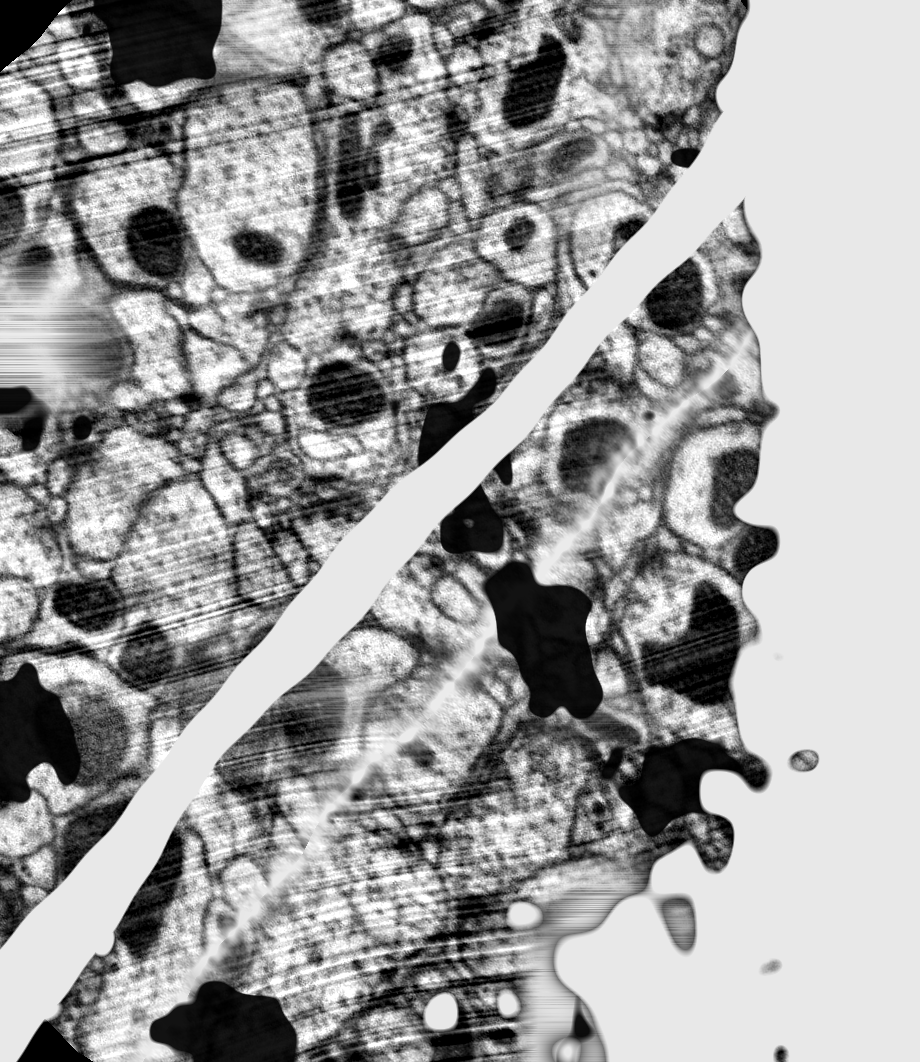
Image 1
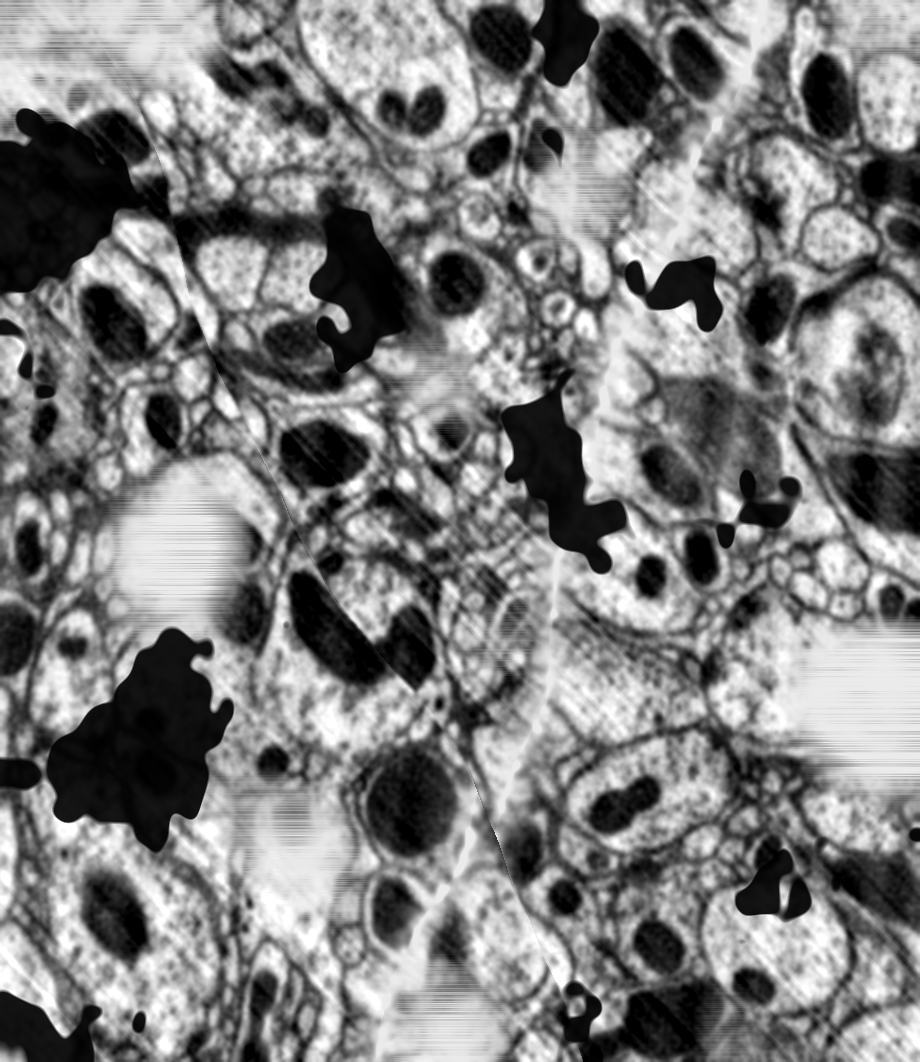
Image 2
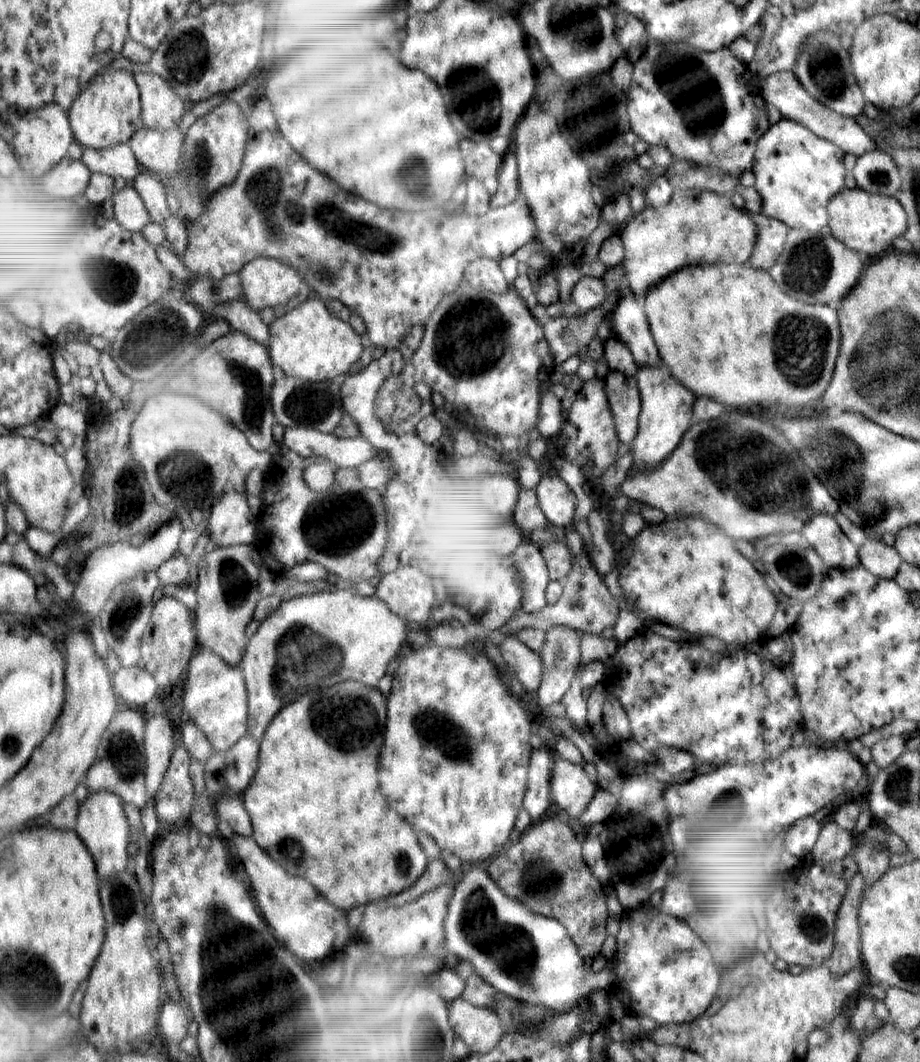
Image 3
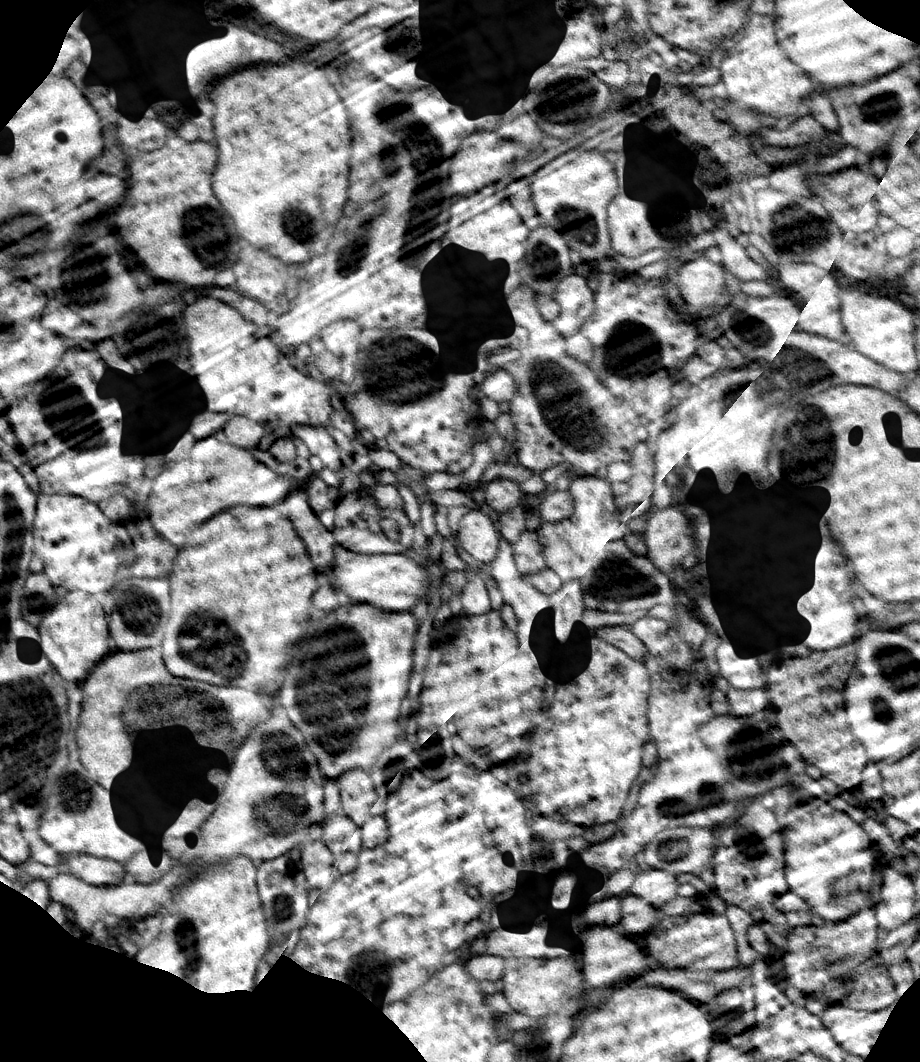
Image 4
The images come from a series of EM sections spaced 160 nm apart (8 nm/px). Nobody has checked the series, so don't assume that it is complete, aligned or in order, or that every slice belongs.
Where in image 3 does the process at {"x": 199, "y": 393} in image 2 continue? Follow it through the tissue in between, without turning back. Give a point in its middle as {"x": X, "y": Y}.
{"x": 231, "y": 524}

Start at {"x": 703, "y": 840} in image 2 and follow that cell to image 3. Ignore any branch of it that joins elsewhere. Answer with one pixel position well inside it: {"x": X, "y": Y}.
{"x": 800, "y": 836}

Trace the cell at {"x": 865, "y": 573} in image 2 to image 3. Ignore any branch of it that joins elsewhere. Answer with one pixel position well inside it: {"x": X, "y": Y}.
{"x": 914, "y": 547}

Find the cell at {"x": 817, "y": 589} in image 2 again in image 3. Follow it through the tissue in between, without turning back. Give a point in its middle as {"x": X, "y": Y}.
{"x": 876, "y": 555}

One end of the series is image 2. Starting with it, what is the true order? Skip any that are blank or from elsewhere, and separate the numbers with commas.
2, 1, 3, 4

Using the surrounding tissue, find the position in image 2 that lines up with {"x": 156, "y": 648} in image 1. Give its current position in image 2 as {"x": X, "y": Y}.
{"x": 747, "y": 380}

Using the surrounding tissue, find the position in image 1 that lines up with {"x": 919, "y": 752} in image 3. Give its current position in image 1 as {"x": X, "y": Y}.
{"x": 411, "y": 1007}

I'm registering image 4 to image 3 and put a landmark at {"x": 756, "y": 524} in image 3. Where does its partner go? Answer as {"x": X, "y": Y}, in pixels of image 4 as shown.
{"x": 377, "y": 709}

